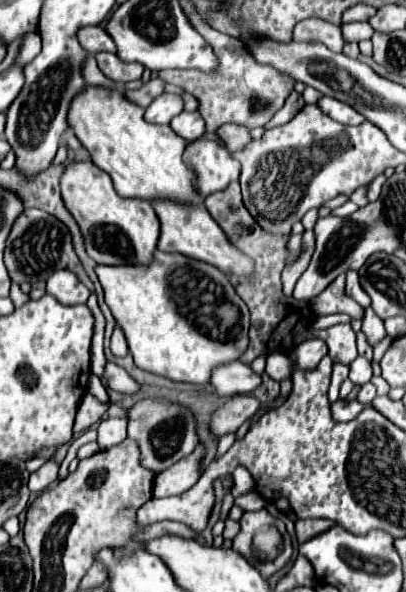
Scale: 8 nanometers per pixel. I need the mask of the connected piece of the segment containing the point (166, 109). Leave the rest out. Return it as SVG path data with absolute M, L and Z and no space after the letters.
M160 94L158 98L154 98L154 102L146 108L146 122L152 124L168 124L176 114L180 114L184 108L184 102L178 94Z

